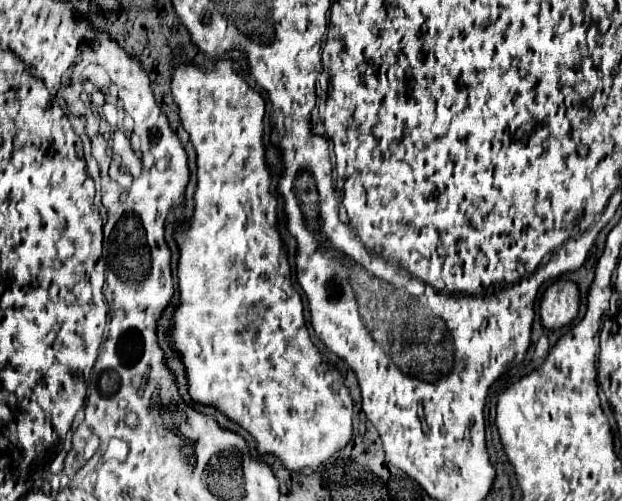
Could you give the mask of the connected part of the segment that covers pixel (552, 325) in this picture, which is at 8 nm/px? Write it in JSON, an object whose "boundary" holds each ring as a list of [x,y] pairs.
{"boundary":[[[558,280],[546,288],[540,302],[540,322],[548,332],[568,326],[578,314],[578,288],[572,282]]]}

